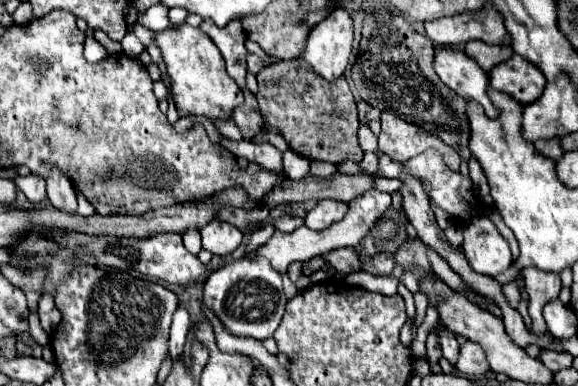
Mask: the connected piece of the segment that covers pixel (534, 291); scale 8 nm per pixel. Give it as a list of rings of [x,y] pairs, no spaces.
[[[523,269],[525,291],[529,293],[529,315],[531,315],[531,333],[543,335],[547,331],[543,321],[543,307],[559,297],[561,281],[557,273],[545,273],[541,269]]]

